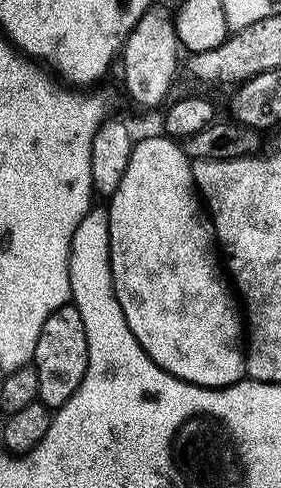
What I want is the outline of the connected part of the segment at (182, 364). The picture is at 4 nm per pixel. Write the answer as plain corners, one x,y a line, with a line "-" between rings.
161,133
151,136
150,139
138,138
133,144
133,152
130,161
127,162
126,173
119,181
118,189
108,200
107,210
111,225
109,244
111,245
111,273
115,297
123,309
123,317
131,333
135,333
135,341
139,341
147,357
151,357
151,361
155,361
155,365
159,365
167,373
200,387
230,387
233,383
242,382
247,375
245,369
247,351
243,346
243,311
239,306
238,296
231,290
231,283
226,272
219,266
219,247
213,234
213,221
209,218
209,212
203,206
197,184
193,181
193,164
189,156
185,154
184,146

